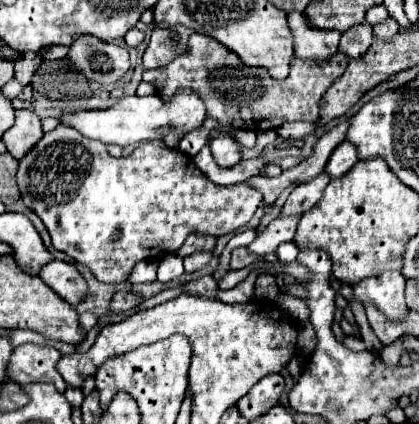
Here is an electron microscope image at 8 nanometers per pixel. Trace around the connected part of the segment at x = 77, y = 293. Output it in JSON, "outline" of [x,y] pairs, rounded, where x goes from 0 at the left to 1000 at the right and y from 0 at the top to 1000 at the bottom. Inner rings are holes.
{"outline":[[[122,616],[112,630],[103,630],[93,653],[174,724],[208,700],[208,663],[169,620]]]}

